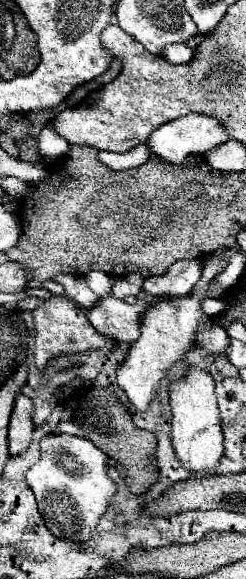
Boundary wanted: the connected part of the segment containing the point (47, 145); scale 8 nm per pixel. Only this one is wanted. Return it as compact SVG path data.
M47 124L37 138L37 148L39 148L39 156L43 162L53 162L53 160L65 156L65 152L69 150L69 142L63 140L61 136L57 136L55 130Z

